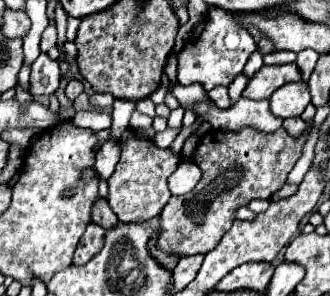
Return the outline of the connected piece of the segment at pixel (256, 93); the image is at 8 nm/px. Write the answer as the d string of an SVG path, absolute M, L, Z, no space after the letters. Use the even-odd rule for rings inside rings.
M281 64L281 66L263 66L243 90L245 98L251 100L269 100L269 96L281 88L281 84L301 80L301 72L297 64Z

